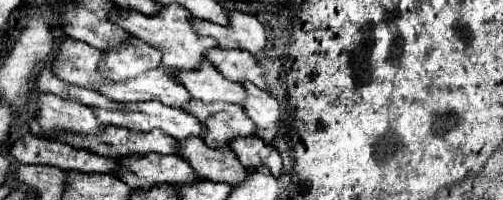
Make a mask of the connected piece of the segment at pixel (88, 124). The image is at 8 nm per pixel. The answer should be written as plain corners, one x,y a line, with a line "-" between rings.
50,94
38,96
36,118
28,118
28,126
32,134
42,134
50,130
68,130
96,136
104,130
104,124
84,104
78,104
74,100
62,100

